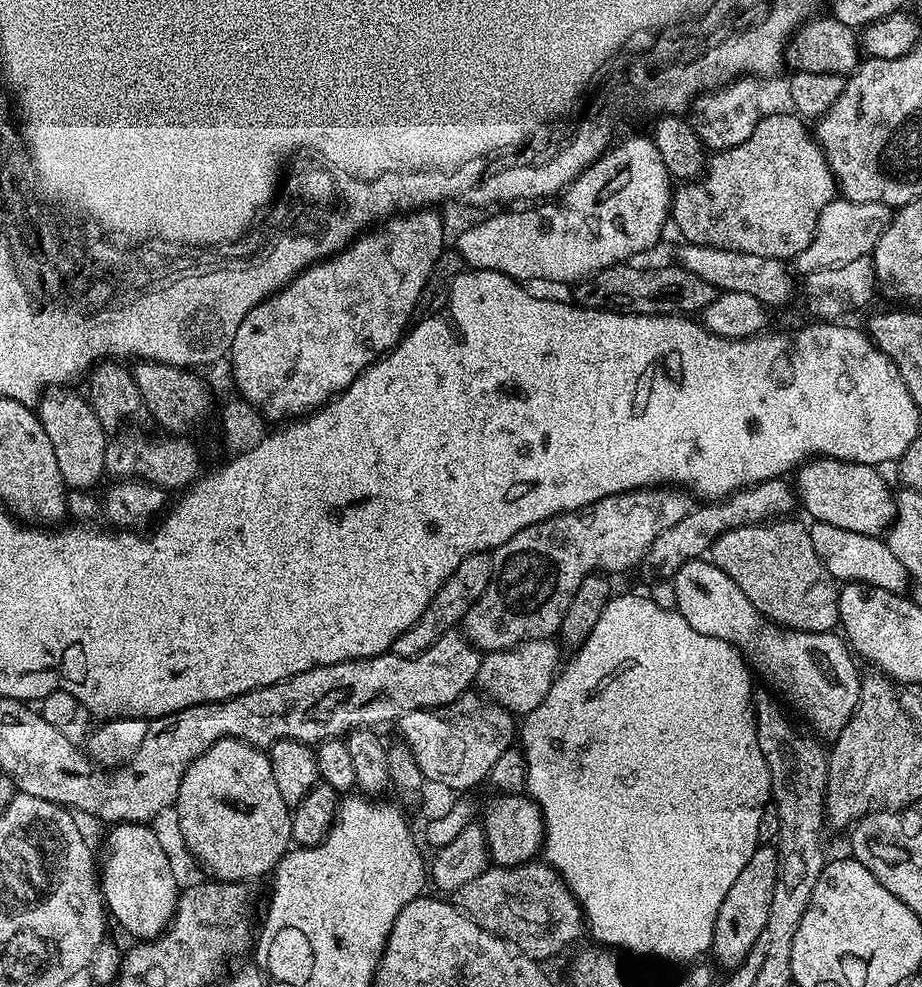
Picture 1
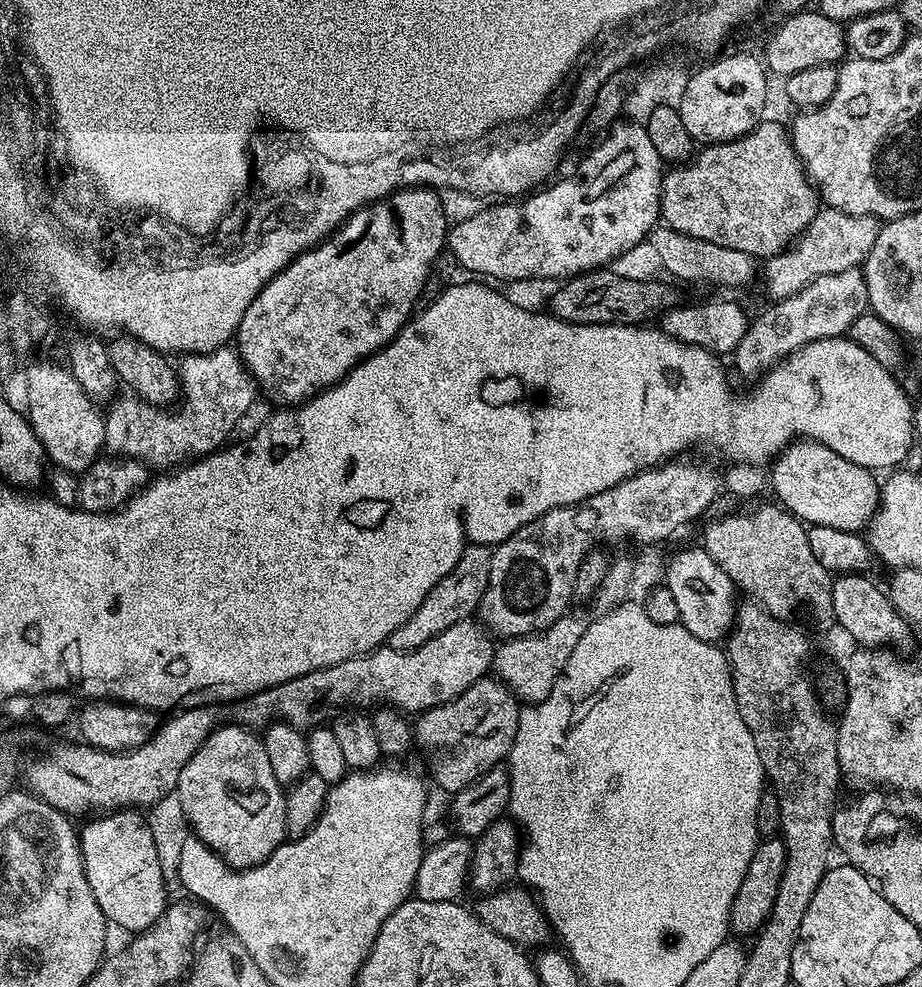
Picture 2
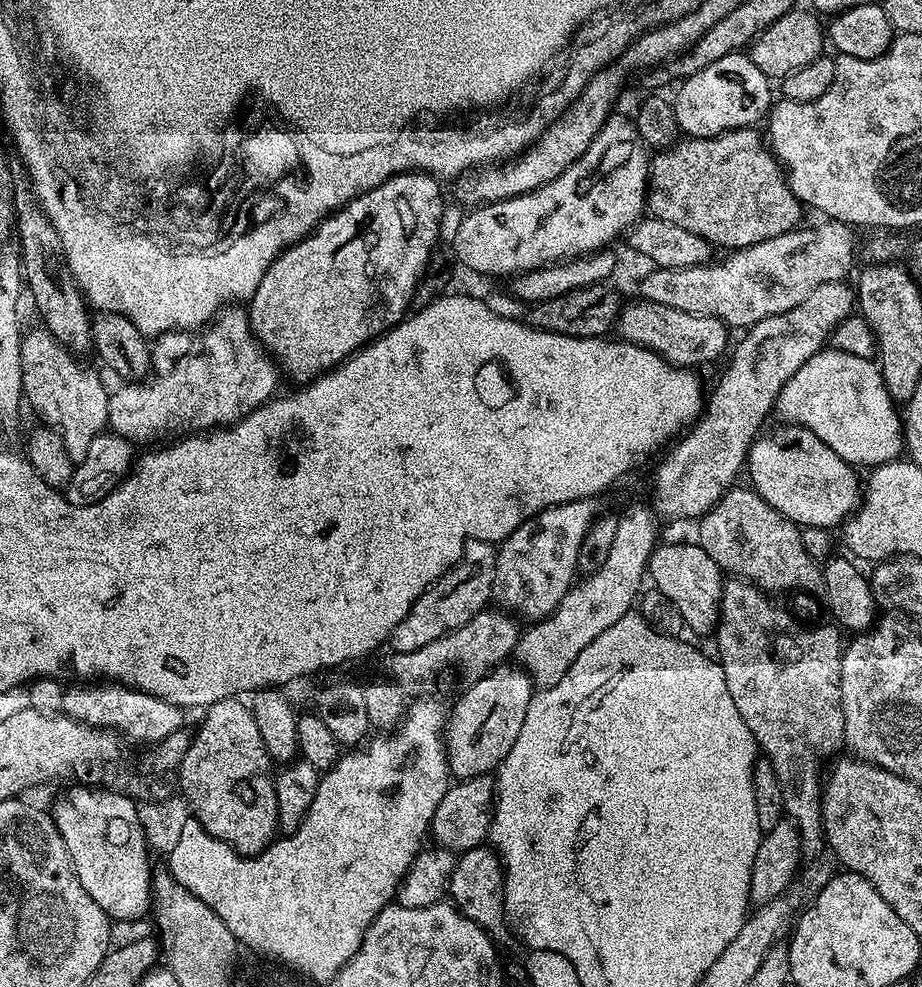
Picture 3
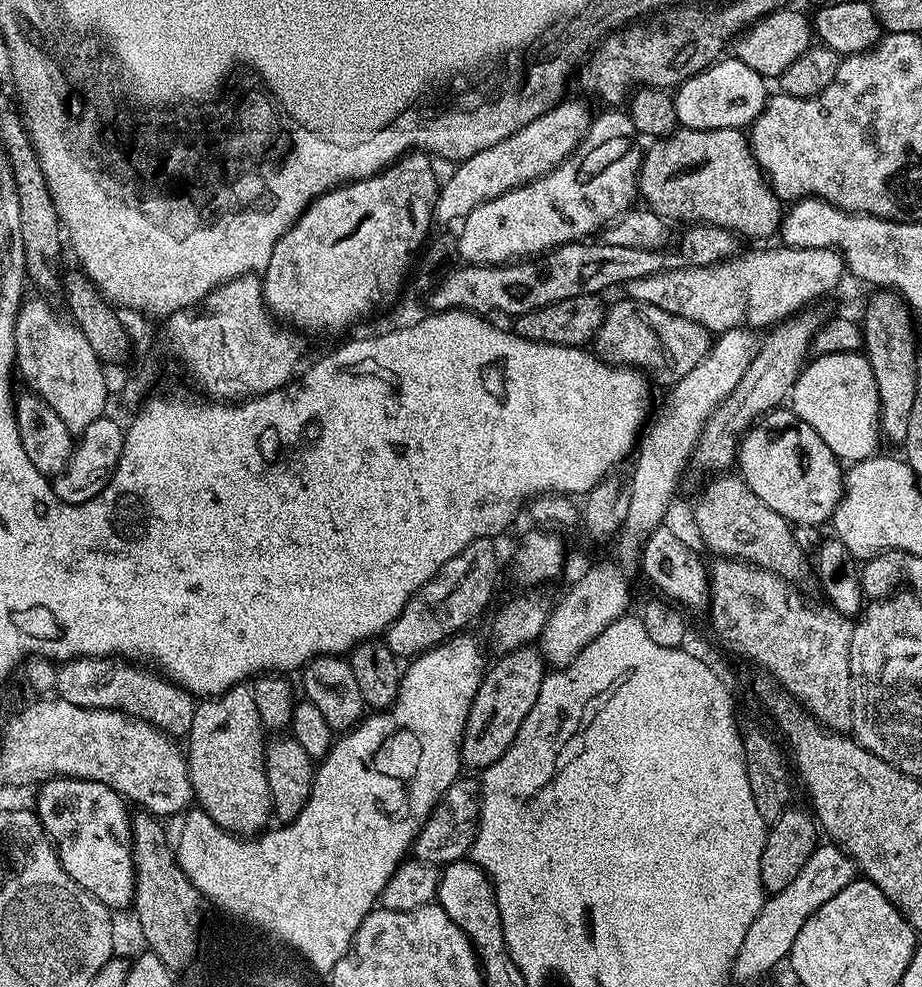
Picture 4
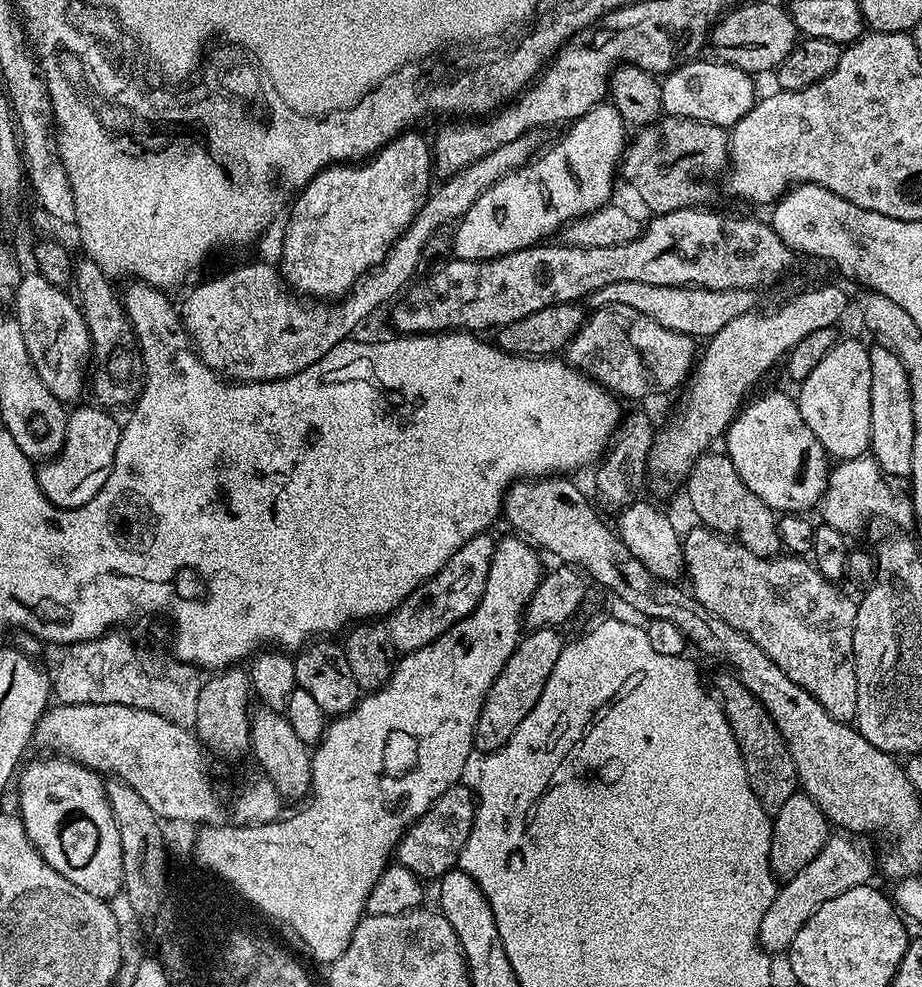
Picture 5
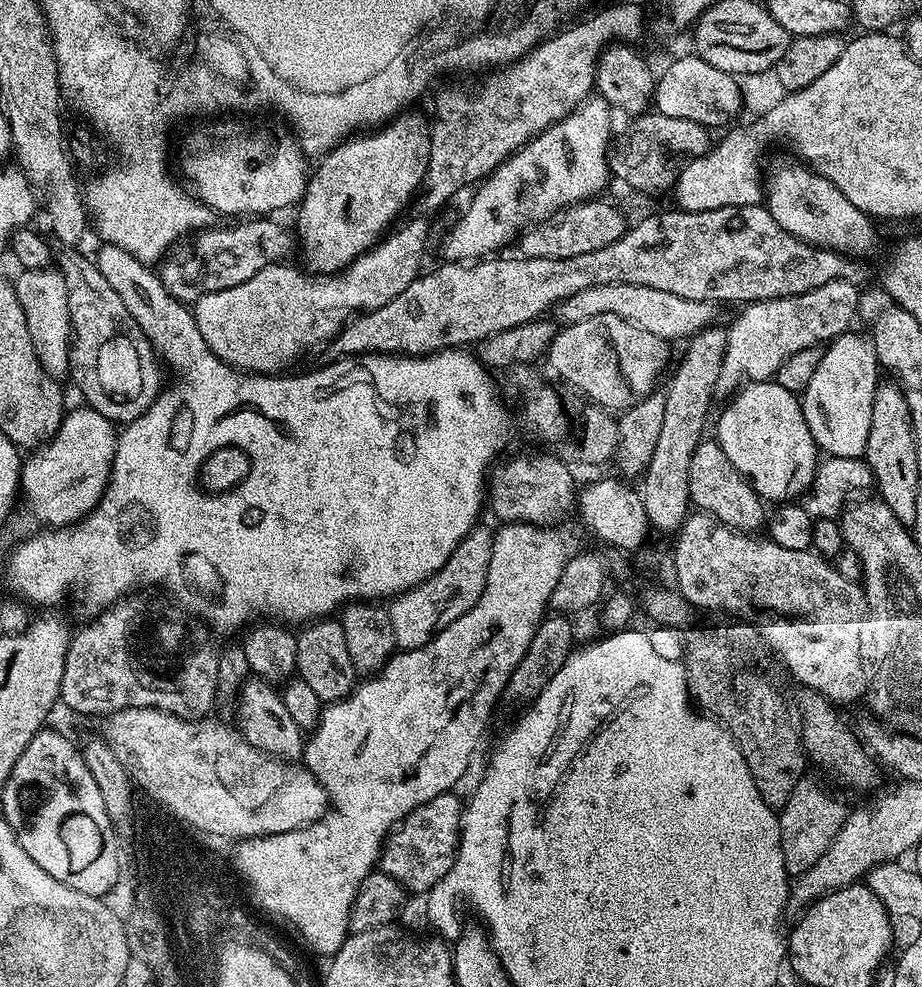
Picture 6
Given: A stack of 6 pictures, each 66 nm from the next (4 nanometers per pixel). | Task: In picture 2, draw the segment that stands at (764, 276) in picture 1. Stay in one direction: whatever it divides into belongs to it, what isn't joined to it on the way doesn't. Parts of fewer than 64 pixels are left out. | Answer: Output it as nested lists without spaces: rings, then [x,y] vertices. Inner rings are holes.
[[[657,226],[650,233],[650,245],[656,260],[677,281],[694,280],[698,284],[717,284],[720,288],[740,288],[758,276],[753,257],[742,250],[729,250],[715,242],[702,242],[702,238],[690,238],[667,226]]]

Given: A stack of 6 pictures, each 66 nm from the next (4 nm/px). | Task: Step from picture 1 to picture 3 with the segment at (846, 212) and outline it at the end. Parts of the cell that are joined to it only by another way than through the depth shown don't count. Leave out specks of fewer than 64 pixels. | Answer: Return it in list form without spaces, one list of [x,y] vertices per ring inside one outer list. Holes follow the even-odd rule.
[[[820,223],[824,224],[817,228],[800,226],[778,238],[729,251],[728,260],[689,268],[653,267],[641,278],[639,295],[650,302],[674,306],[674,310],[686,310],[686,314],[713,316],[732,330],[747,330],[762,318],[792,310],[810,290],[847,277],[856,256],[857,233],[846,224]]]

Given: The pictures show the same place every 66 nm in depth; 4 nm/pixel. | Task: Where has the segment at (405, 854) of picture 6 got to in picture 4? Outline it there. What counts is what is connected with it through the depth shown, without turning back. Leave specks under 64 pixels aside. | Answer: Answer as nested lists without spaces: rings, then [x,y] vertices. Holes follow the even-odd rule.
[[[457,778],[442,794],[442,798],[426,818],[422,830],[414,841],[415,859],[424,860],[427,864],[443,866],[453,864],[456,860],[465,859],[472,851],[472,843],[476,841],[476,830],[480,826],[480,801],[482,788],[472,780]]]

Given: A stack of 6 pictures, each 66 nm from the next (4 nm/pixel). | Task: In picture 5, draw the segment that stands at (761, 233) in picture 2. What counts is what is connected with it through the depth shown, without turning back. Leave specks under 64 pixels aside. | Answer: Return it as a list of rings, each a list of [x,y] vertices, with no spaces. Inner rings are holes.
[[[665,115],[635,135],[624,150],[622,180],[640,195],[652,214],[703,205],[708,188],[700,179],[716,176],[720,171],[721,175],[730,164],[729,133],[713,124]]]

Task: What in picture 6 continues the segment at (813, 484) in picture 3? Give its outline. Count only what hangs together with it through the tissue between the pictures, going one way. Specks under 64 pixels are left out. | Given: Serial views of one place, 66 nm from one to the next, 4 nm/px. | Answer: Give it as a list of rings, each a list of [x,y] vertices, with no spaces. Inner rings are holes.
[[[770,379],[745,384],[729,400],[716,420],[714,439],[730,458],[730,466],[744,476],[761,501],[803,497],[816,473],[818,449],[806,426],[801,397]]]

